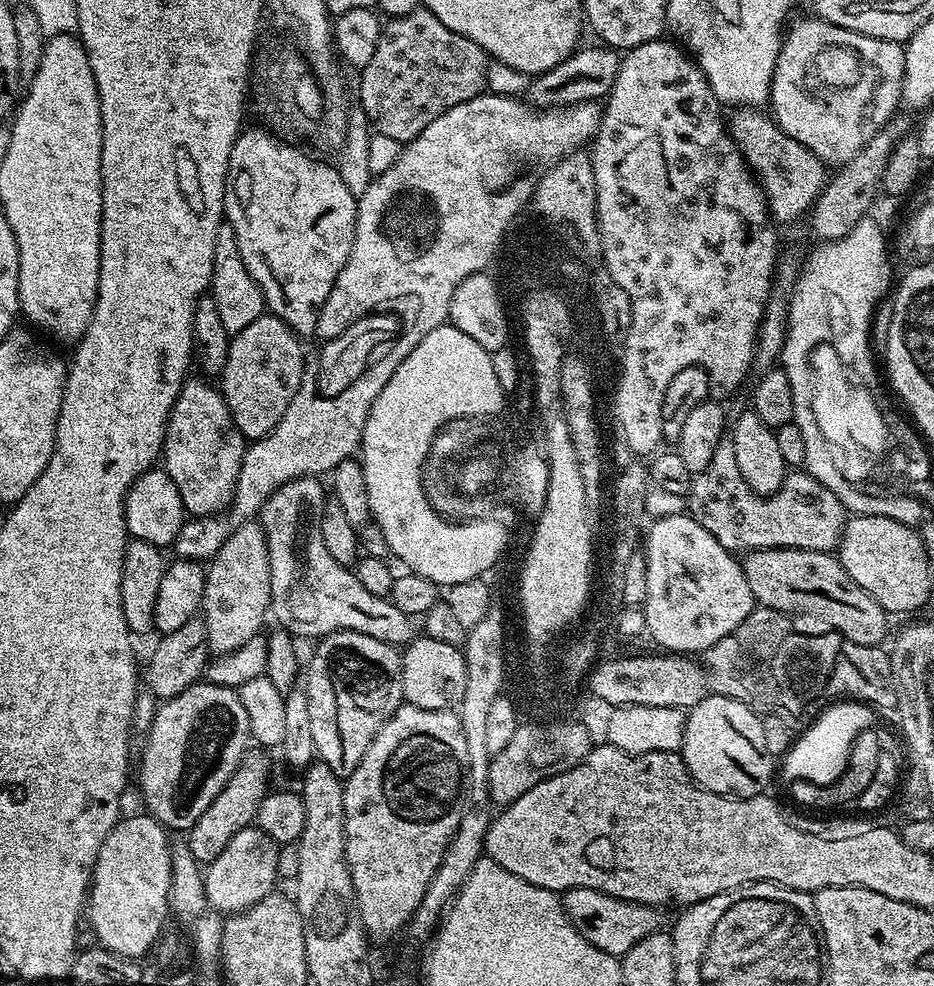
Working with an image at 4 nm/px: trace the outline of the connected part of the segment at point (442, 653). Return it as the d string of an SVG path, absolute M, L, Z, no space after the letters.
M424 634L413 639L412 643L403 649L402 659L402 686L404 687L405 701L426 710L448 710L459 705L462 698L462 690L466 690L466 662L463 651L455 644L438 642Z

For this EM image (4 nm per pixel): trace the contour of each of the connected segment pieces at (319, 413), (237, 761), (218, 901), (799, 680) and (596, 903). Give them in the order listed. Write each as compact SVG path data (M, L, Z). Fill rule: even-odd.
M412 336L412 340L404 340L404 348L400 348L396 356L388 356L384 365L377 365L360 384L356 384L355 388L351 388L351 391L345 392L337 400L319 395L316 385L319 378L318 359L305 359L298 394L290 398L290 406L286 406L286 414L278 418L278 426L274 426L268 436L251 441L245 447L242 470L238 470L232 503L219 518L185 519L174 545L175 555L181 560L211 561L218 554L222 542L226 542L226 538L230 538L230 534L234 534L238 526L259 517L260 509L272 492L277 492L286 482L303 476L320 478L323 477L323 472L331 474L340 462L351 457L360 447L360 439L364 433L366 418L370 414L370 406L374 406L374 398L382 394L382 386L390 382L390 374L394 374L394 370L402 366L406 354L410 354L415 345L416 336Z
M197 682L157 707L156 717L143 740L144 749L140 752L140 796L148 807L145 808L147 815L153 816L165 829L187 830L194 826L194 822L198 822L198 818L202 818L206 806L210 806L210 802L222 794L222 786L230 782L248 755L252 731L250 718L246 715L237 689Z
M249 826L238 830L238 834L230 838L226 850L222 850L222 854L203 869L204 889L210 906L221 914L235 914L262 902L262 898L277 887L279 857L280 848L261 828Z
M761 606L753 608L742 626L726 634L726 638L714 642L714 646L710 646L702 654L702 667L708 673L709 689L715 695L742 702L746 707L753 708L757 714L777 716L794 722L796 712L804 712L804 704L820 696L820 688L824 688L824 676L828 676L832 669L832 660L836 660L840 633L824 630L821 636L811 636L808 632L799 632L792 622L794 620L791 615L784 615L778 610Z
M569 888L563 893L564 912L570 922L598 950L606 950L606 954L623 958L634 946L646 938L650 933L661 927L660 916L651 904L635 904L629 900L619 900L605 892L590 890L589 888Z

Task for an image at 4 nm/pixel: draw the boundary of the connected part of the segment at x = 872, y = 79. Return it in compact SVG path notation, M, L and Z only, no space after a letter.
M819 18L811 19L798 21L789 34L787 31L787 34L783 37L780 53L778 54L778 62L774 66L770 112L775 119L776 125L786 134L790 134L790 138L794 138L794 142L802 142L802 146L806 146L806 150L814 153L826 166L839 166L850 162L850 158L857 156L866 146L866 142L870 142L870 138L874 138L874 134L878 134L878 130L897 115L896 107L899 109L902 104L900 91L904 81L904 50L895 40L870 38L869 36L846 30L842 26L834 26L830 22Z

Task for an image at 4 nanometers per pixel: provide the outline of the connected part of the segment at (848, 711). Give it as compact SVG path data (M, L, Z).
M837 701L823 709L804 730L806 732L795 739L787 755L783 757L781 764L785 781L792 783L804 780L815 784L829 784L838 779L848 765L849 752L857 734L875 725L873 713L875 711L861 701Z

